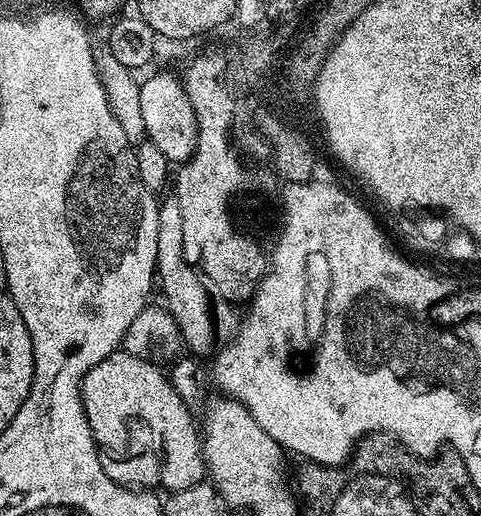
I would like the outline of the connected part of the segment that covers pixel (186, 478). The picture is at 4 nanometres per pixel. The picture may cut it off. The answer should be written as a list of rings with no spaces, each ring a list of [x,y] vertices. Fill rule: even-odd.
[[[117,350],[106,358],[102,358],[102,362],[98,362],[98,366],[94,366],[94,370],[90,370],[80,383],[82,402],[86,410],[87,421],[90,422],[92,436],[96,441],[102,440],[104,444],[120,446],[120,421],[123,418],[138,417],[151,421],[154,432],[158,436],[162,436],[161,448],[158,451],[160,484],[163,487],[168,487],[168,490],[172,492],[177,492],[178,490],[186,490],[186,486],[201,483],[205,479],[207,468],[204,462],[203,441],[197,423],[196,426],[194,424],[192,410],[184,404],[165,371],[163,373],[160,369],[155,368],[155,363],[152,360],[138,358],[135,351],[124,351]]]

